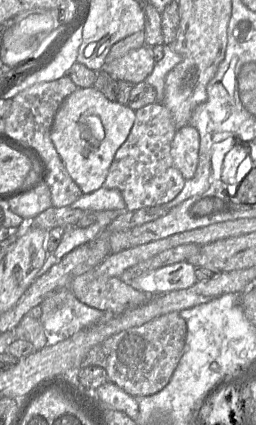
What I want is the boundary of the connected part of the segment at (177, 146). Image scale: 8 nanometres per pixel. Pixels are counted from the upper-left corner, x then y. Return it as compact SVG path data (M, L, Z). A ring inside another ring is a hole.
M189 124L177 130L171 143L171 156L174 165L185 180L194 177L199 158L199 134Z

